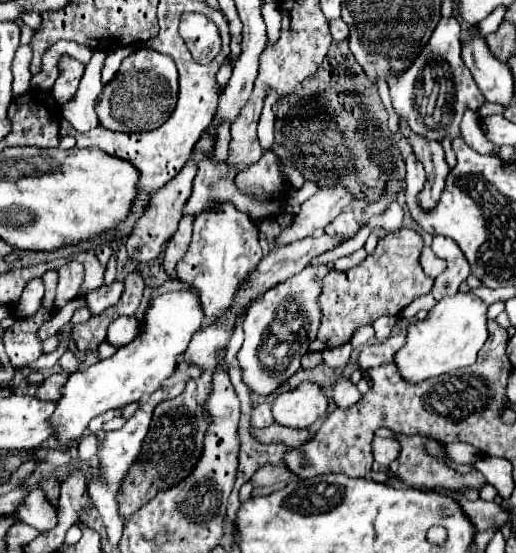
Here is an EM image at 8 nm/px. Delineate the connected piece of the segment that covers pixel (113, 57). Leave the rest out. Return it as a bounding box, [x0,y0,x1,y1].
[102,47,134,83]

